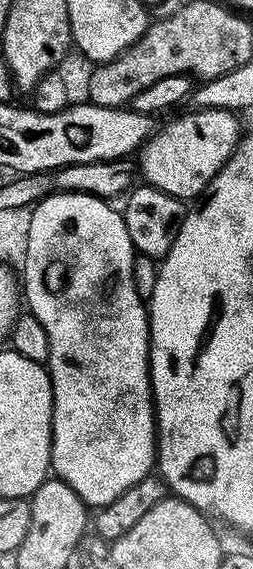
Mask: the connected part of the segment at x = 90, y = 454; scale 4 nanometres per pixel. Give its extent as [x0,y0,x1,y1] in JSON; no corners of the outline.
[21,193,157,507]

